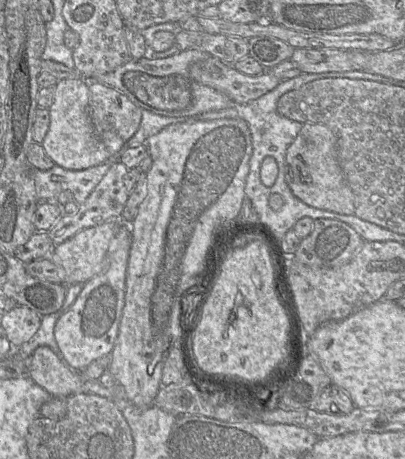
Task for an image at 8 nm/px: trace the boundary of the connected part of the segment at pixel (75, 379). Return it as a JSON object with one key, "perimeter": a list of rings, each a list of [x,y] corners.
{"perimeter":[[[39,346],[28,359],[28,376],[52,397],[78,393],[86,380],[81,371],[70,368],[49,346]]]}

